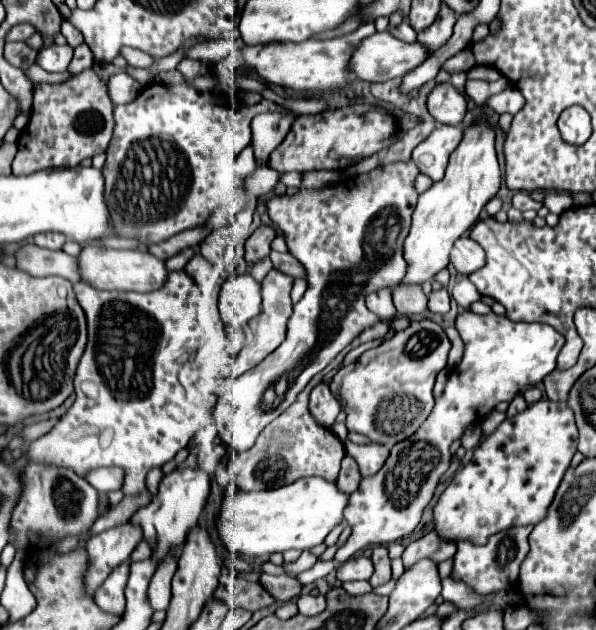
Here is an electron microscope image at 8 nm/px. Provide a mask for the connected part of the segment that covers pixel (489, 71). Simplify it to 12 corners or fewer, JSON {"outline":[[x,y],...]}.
{"outline":[[480,65],[468,71],[468,79],[496,81],[502,74],[491,66]]}

